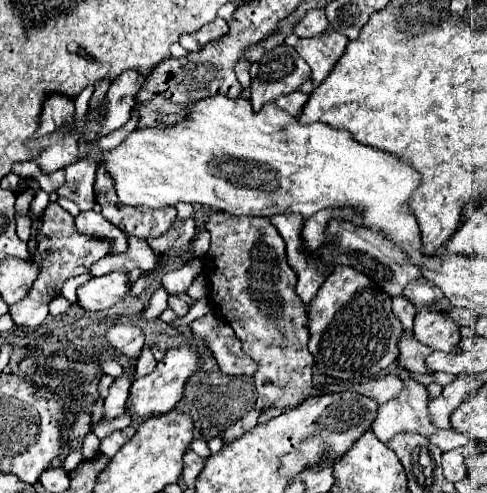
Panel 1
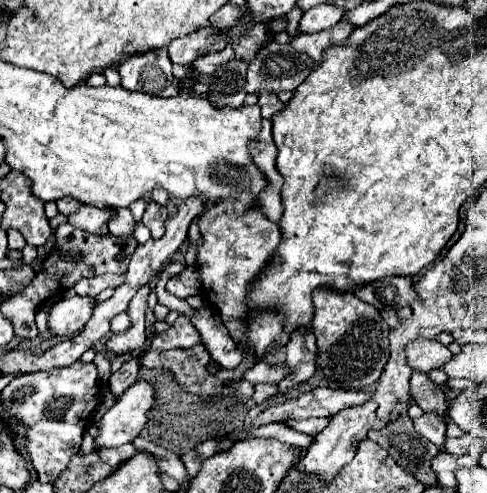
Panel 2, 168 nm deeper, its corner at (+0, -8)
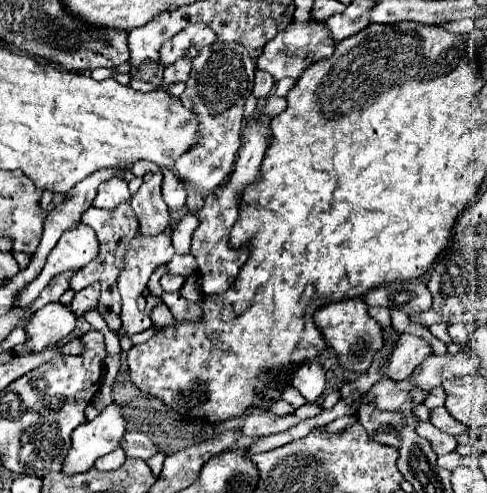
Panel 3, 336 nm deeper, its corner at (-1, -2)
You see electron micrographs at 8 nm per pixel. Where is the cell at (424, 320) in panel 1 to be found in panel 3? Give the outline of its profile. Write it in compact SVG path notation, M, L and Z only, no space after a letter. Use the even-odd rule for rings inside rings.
M402 334L390 356L390 368L386 376L392 380L406 380L430 354L434 352L428 340L414 334Z

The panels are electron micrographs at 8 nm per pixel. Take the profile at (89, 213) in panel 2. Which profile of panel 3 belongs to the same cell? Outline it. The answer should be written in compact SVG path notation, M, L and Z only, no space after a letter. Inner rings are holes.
M110 178L98 186L98 194L94 198L96 208L114 210L114 206L128 202L132 196L128 192L128 182L124 178Z

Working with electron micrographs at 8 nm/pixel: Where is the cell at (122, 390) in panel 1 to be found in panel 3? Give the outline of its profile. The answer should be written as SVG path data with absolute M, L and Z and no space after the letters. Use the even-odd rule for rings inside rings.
M168 226L162 234L158 236L138 236L130 242L130 250L126 254L126 266L124 266L124 272L120 274L118 278L118 290L122 294L122 328L126 334L138 334L138 332L144 332L152 326L152 320L148 314L140 312L138 308L138 298L140 294L146 290L146 284L148 284L148 278L152 276L152 272L170 262L172 256L174 256L174 248L172 248L172 240L170 240L170 232L172 232L172 226Z

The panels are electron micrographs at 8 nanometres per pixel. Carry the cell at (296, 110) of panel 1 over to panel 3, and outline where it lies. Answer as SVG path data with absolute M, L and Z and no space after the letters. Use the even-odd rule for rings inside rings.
M256 70L256 80L254 80L254 96L256 98L268 98L270 92L274 88L274 78L270 78L270 74L266 74L264 70Z

